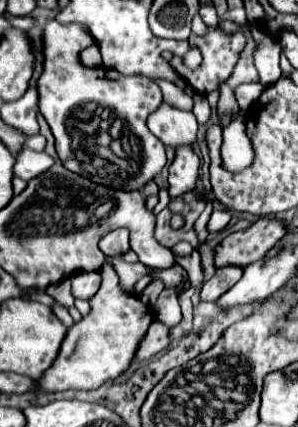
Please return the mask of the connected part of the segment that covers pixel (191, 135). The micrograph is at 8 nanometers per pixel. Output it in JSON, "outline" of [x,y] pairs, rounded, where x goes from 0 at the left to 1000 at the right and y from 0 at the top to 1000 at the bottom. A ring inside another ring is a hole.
{"outline":[[[560,239],[500,267],[493,295],[547,337],[581,347],[601,337],[648,337],[661,314],[661,281],[648,262],[621,262]]]}

